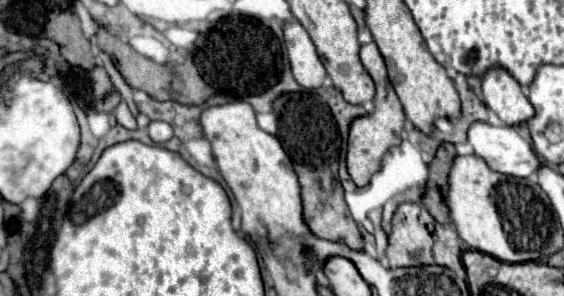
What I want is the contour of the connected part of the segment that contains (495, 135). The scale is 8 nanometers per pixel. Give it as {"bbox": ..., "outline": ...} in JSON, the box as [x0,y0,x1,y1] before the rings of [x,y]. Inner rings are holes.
{"bbox":[468,123,542,177],"outline":[[[474,123],[468,129],[468,143],[474,147],[474,153],[482,157],[494,171],[510,177],[532,177],[534,173],[538,173],[538,165],[542,165],[540,157],[532,149],[532,143],[516,127],[494,127],[488,123]]]}

